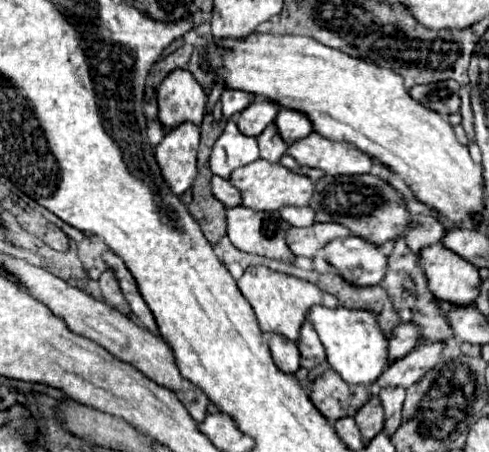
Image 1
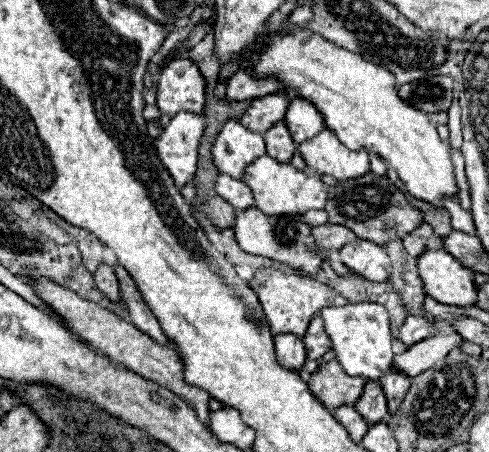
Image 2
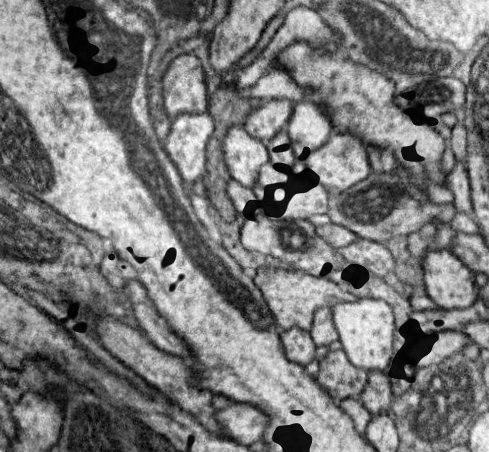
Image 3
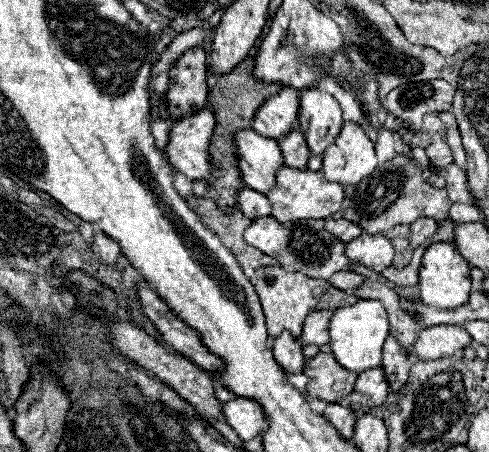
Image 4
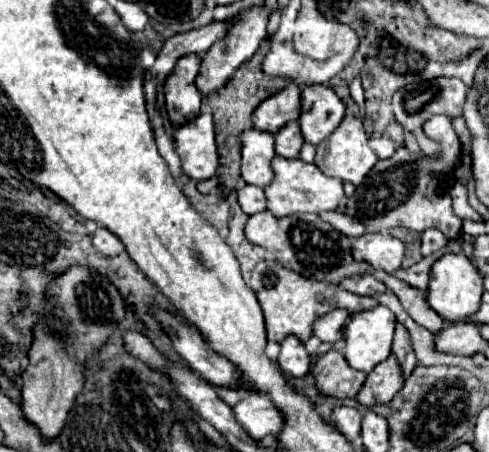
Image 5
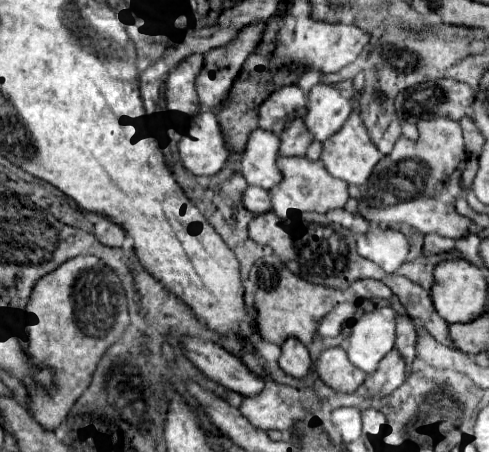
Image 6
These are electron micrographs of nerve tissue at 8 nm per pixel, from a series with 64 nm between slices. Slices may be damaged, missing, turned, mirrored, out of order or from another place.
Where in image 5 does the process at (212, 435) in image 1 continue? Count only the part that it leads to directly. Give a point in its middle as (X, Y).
(258, 416)

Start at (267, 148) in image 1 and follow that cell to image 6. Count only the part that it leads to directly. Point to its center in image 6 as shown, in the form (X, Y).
(295, 141)

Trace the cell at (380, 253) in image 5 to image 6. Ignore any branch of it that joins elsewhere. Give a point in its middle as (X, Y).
(389, 248)

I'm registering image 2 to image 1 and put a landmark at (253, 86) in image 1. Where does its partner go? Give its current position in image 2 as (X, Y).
(258, 79)

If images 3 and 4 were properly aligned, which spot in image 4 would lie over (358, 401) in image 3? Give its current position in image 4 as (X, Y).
(345, 407)

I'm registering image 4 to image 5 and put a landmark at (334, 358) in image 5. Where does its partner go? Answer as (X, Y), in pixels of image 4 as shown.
(326, 356)

